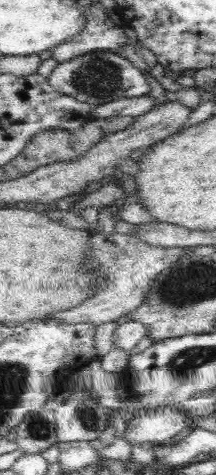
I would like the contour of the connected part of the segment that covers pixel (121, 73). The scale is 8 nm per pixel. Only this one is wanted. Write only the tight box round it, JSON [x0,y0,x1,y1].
[47,50,151,107]

